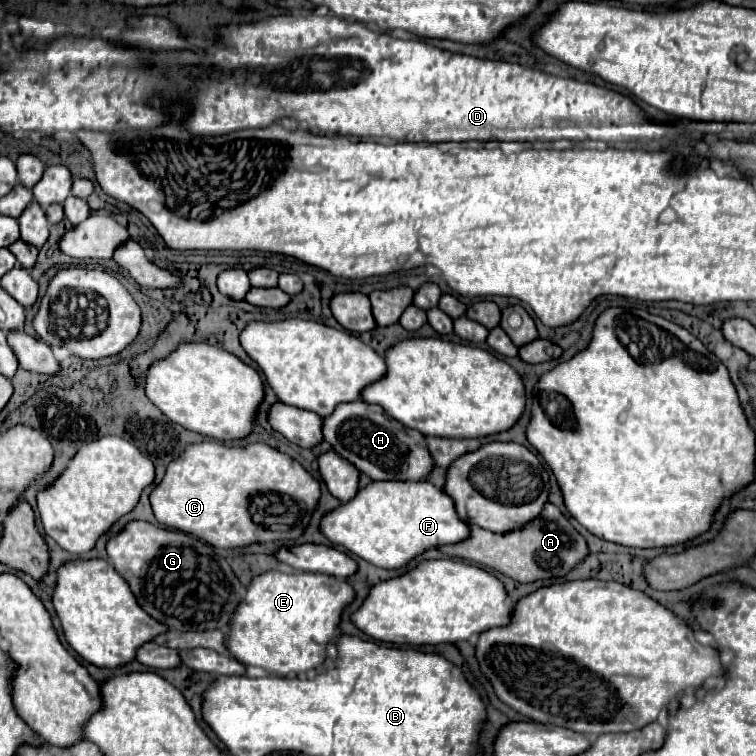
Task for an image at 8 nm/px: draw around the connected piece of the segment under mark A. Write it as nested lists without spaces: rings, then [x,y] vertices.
[[[547,503],[543,513],[535,521],[527,523],[525,529],[521,531],[499,535],[471,525],[471,533],[473,535],[467,541],[455,545],[443,545],[439,547],[439,551],[451,557],[461,557],[469,563],[485,565],[521,583],[533,583],[541,579],[561,579],[579,563],[583,563],[583,559],[589,555],[585,537],[569,523],[569,519],[561,513],[561,509],[551,503]]]

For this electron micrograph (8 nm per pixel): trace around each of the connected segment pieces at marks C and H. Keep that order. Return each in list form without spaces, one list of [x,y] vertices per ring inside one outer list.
[[[203,441],[189,445],[177,461],[169,463],[161,485],[155,487],[149,501],[161,525],[195,535],[219,549],[241,549],[253,543],[299,539],[313,517],[319,497],[319,481],[311,477],[299,461],[275,451],[269,445],[251,443],[247,447],[229,447],[219,441]]]
[[[365,401],[341,403],[323,419],[323,435],[339,455],[373,481],[425,481],[435,467],[429,449],[425,467],[425,435],[389,417],[379,405],[369,405]]]

